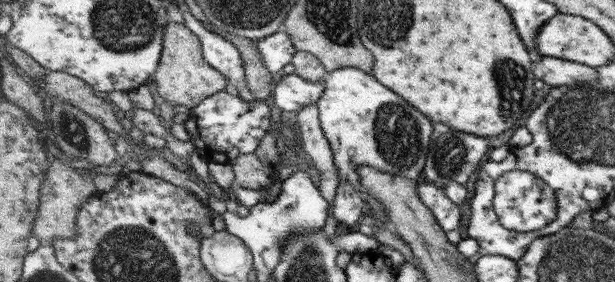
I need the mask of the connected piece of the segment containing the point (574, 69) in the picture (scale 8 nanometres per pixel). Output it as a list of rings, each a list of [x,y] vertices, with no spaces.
[[[537,56],[533,67],[535,78],[541,79],[552,88],[598,78],[596,68],[557,57]]]

